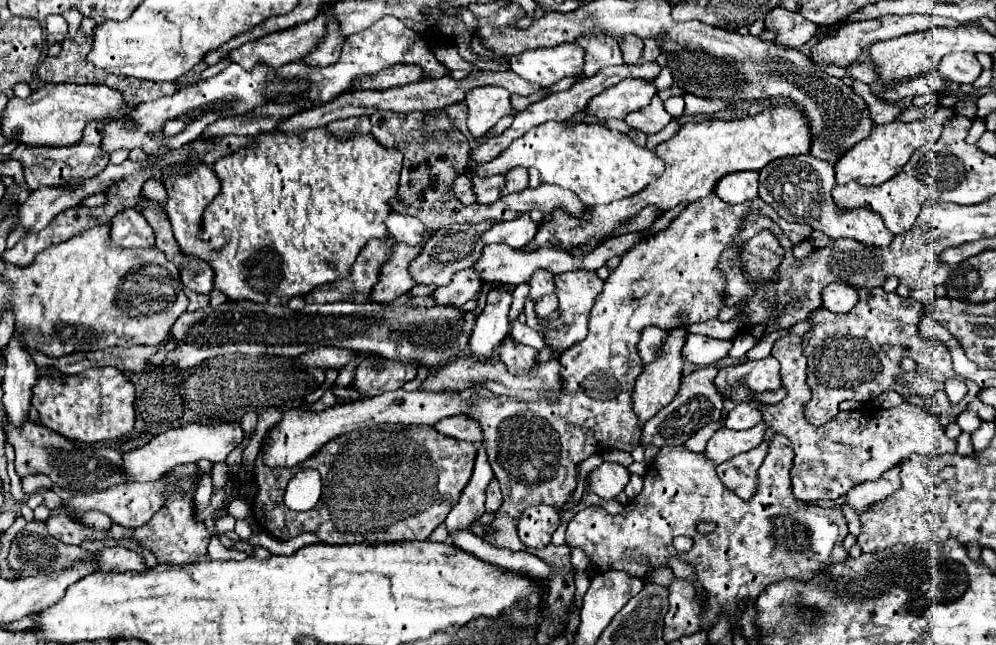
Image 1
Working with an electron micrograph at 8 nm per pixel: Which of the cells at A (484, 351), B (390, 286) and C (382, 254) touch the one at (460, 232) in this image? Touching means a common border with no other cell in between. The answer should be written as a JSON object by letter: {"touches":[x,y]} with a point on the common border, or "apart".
{"A":"apart","B":{"touches":[409,265]},"C":"apart"}

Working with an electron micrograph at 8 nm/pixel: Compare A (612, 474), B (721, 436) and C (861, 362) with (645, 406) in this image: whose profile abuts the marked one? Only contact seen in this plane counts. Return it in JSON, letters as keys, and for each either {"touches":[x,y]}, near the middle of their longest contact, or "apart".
{"A":"apart","B":"apart","C":"apart"}

